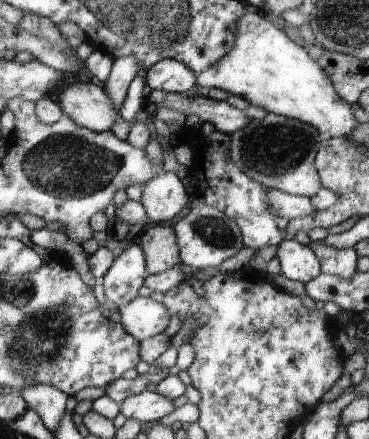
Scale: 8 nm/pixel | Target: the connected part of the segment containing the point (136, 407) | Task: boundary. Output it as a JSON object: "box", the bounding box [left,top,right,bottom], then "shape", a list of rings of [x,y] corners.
{"box":[120,389,176,423],"shape":[[[147,389],[140,394],[126,398],[120,403],[120,412],[126,418],[134,418],[140,422],[152,423],[172,414],[176,410],[174,399],[161,397],[156,391]]]}

